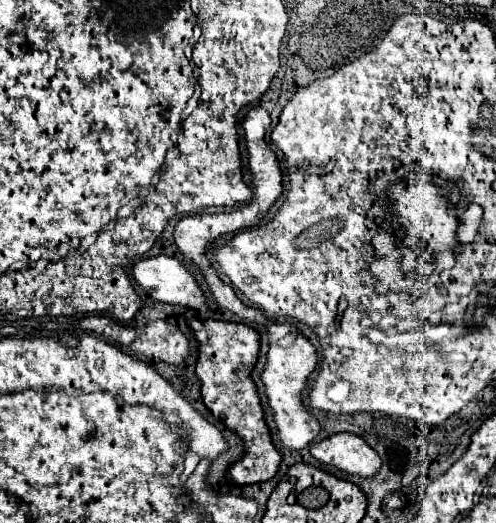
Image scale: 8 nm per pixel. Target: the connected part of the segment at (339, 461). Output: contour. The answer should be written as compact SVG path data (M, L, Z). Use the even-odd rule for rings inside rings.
M335 433L321 443L313 443L311 455L321 463L361 477L373 477L381 467L379 455L353 433Z

